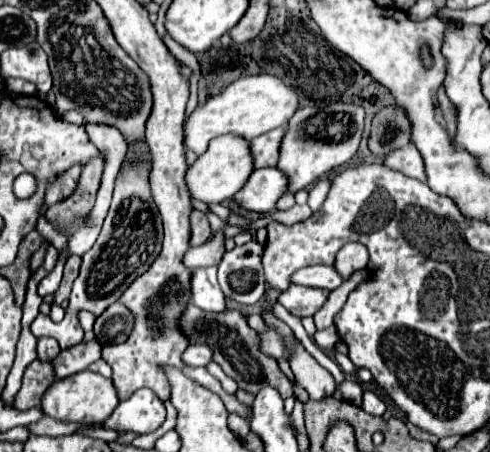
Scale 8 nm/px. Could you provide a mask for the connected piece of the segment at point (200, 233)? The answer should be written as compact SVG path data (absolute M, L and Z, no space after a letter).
M194 209L190 215L190 247L202 245L208 239L208 219L202 211Z

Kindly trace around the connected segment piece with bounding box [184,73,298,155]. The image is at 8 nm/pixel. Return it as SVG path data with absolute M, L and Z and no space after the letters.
M268 73L240 77L238 81L230 83L222 93L212 95L204 107L194 109L184 127L186 145L196 155L202 155L206 153L208 143L218 135L236 133L240 137L254 139L280 125L286 125L290 117L296 113L296 109L298 109L298 93L290 85L282 83L280 77Z

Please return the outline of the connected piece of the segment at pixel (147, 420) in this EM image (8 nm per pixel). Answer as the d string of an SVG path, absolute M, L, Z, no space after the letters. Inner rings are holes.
M138 389L130 399L122 401L112 413L110 419L104 421L104 427L134 433L150 433L156 431L166 419L166 409L162 399L152 389Z

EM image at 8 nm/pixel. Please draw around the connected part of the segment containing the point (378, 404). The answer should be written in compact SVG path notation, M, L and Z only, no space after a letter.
M364 391L364 403L362 403L362 409L370 415L384 415L386 413L386 405L372 393L372 391Z

